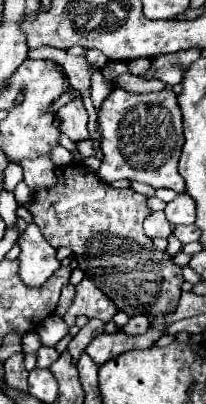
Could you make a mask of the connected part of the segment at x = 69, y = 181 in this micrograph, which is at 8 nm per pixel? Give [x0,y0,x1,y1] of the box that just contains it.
[25,163,185,367]

